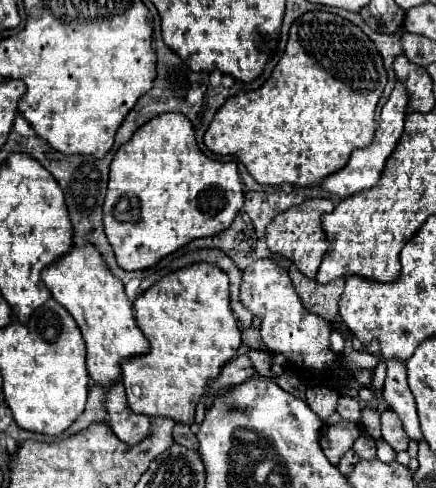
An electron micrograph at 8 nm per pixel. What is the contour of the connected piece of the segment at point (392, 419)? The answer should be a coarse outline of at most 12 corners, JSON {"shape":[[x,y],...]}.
{"shape":[[394,411],[382,413],[382,437],[396,453],[410,439]]}

